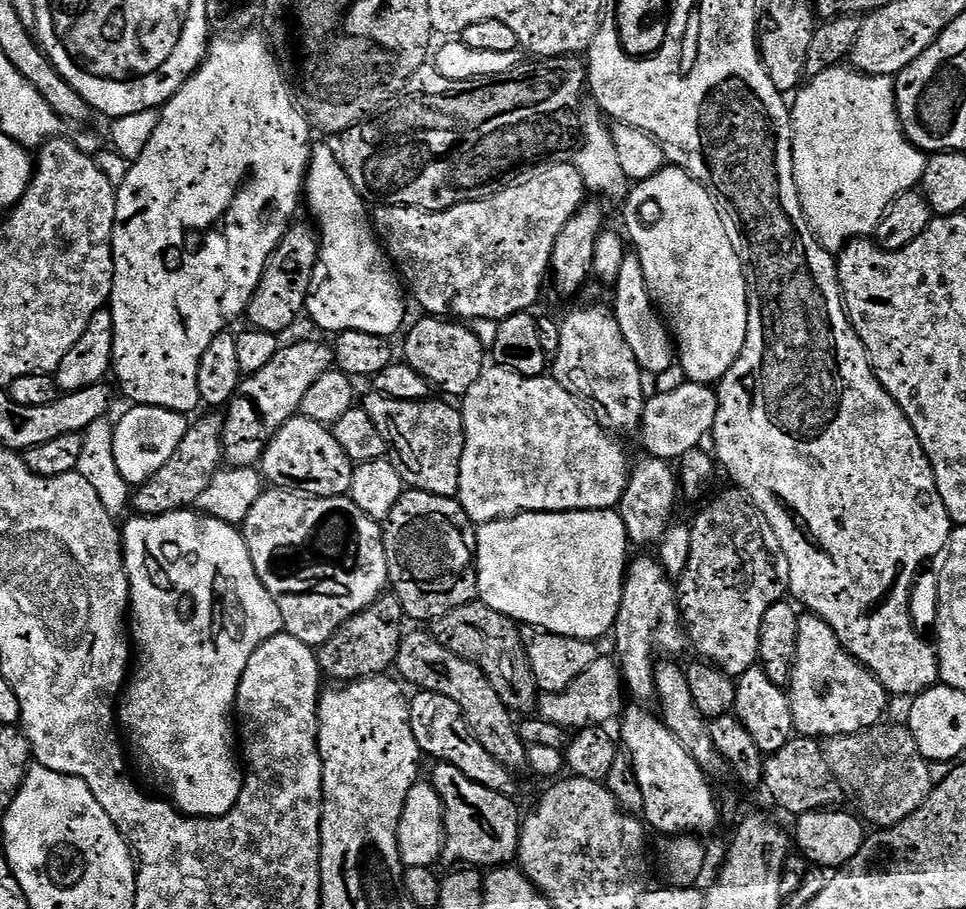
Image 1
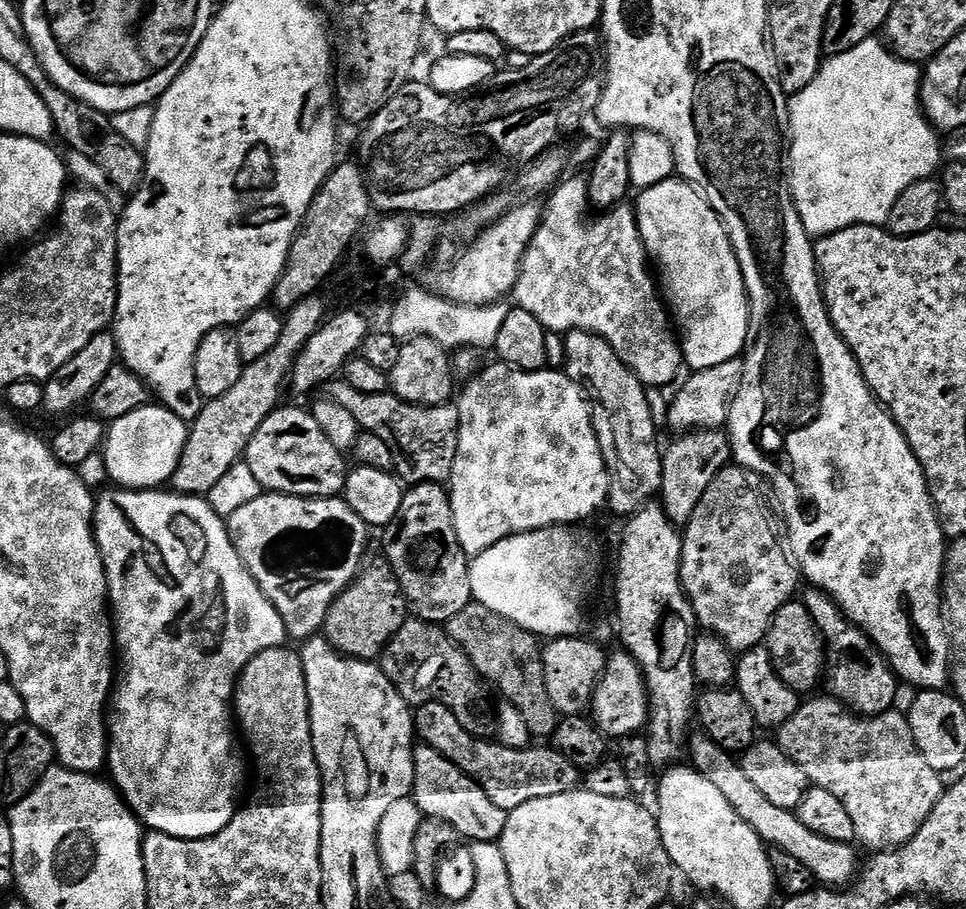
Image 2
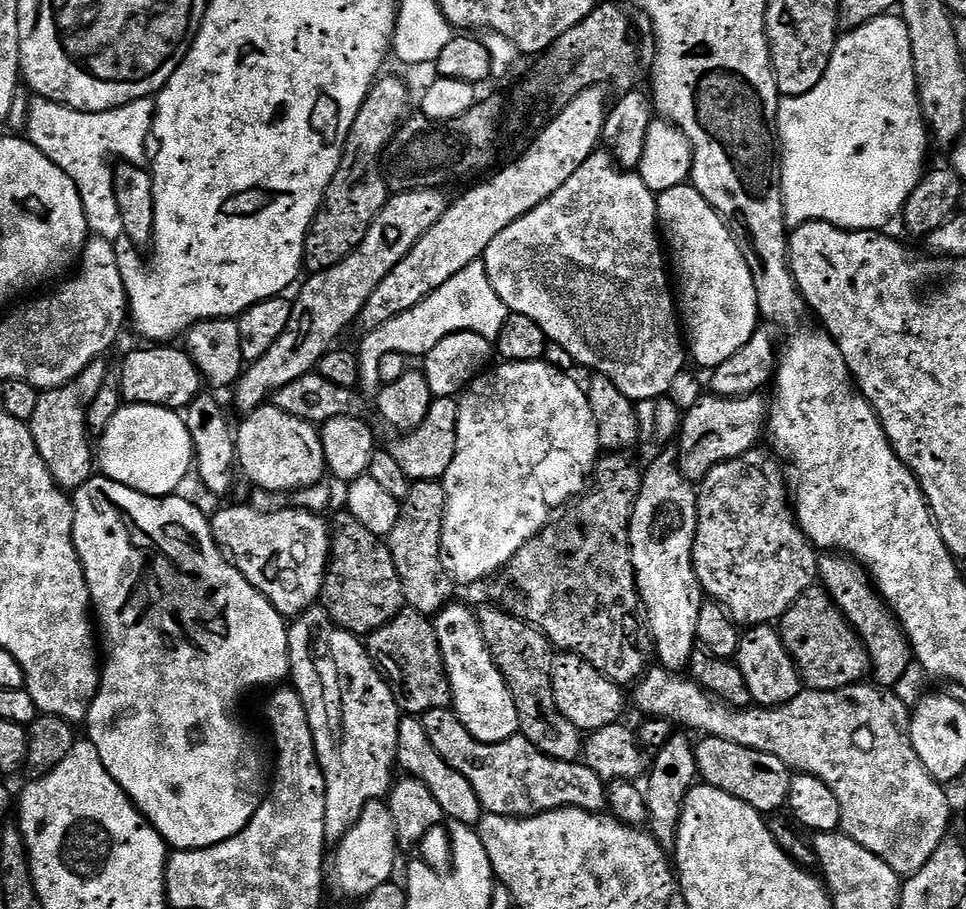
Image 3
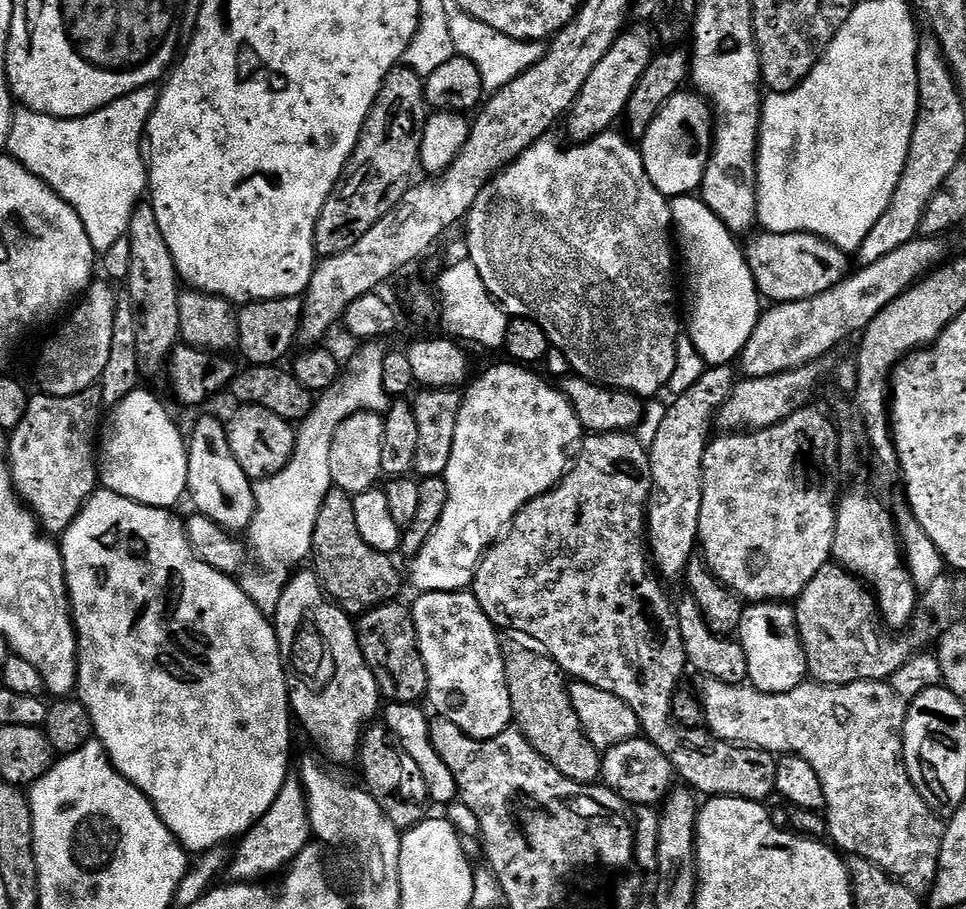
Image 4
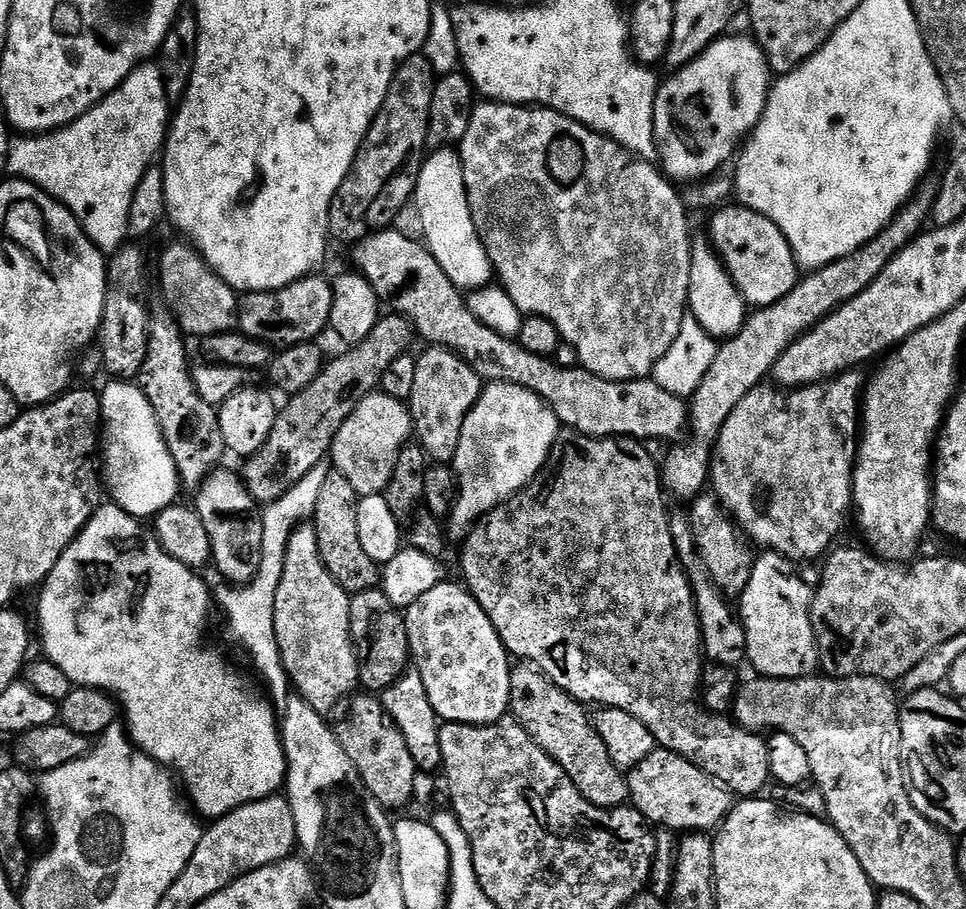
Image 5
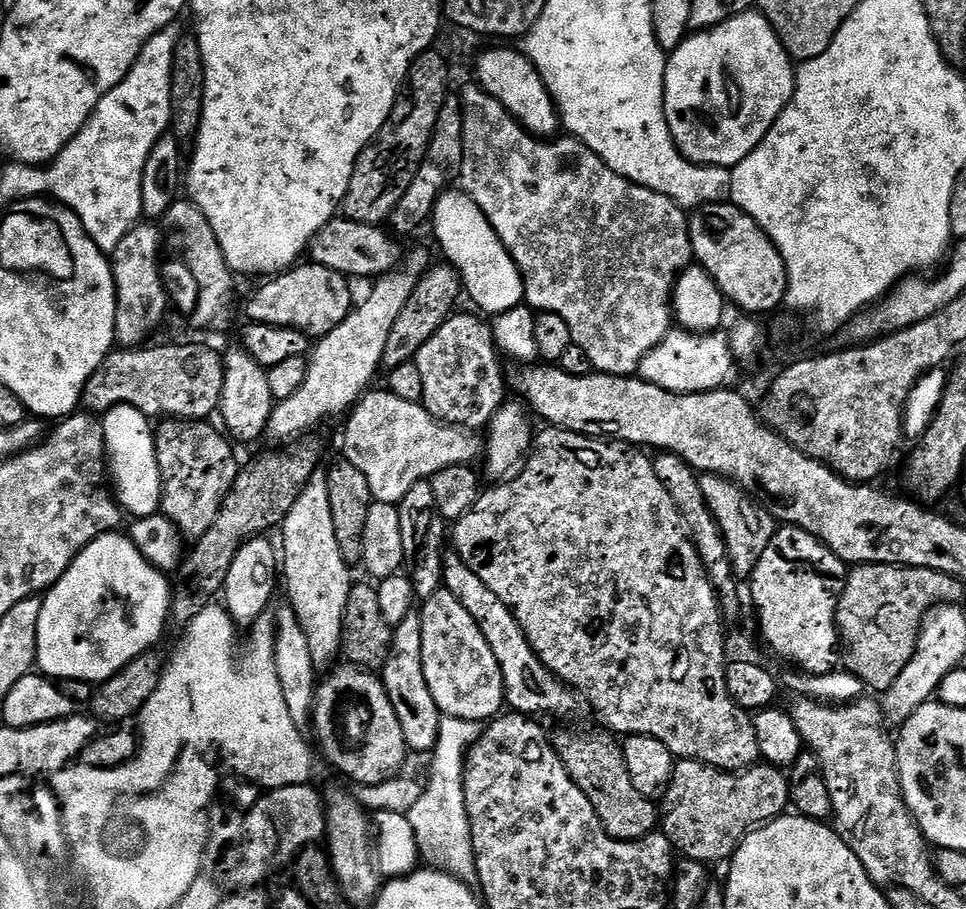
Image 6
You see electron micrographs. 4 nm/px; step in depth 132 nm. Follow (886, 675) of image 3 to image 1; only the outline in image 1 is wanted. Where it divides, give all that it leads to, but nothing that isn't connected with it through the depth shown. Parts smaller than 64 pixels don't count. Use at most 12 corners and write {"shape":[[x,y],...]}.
{"shape":[[815,614],[786,691],[804,738],[885,719],[880,679]]}

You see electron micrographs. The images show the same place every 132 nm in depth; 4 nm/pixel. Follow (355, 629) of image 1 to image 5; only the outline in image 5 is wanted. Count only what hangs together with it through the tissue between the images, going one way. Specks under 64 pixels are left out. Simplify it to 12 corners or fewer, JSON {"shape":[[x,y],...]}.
{"shape":[[329,471],[318,494],[318,550],[349,594],[381,569],[358,542],[354,486]]}

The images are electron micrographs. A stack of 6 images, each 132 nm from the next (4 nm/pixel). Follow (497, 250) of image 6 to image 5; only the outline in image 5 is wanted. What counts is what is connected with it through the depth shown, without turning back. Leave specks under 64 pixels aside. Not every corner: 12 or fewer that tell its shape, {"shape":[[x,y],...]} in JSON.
{"shape":[[437,147],[414,193],[423,243],[457,288],[494,280],[460,153]]}

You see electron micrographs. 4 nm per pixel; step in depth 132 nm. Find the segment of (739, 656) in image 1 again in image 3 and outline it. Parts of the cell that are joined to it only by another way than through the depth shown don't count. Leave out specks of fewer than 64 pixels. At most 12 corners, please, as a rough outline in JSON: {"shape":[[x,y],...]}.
{"shape":[[714,466],[692,555],[740,626],[779,621],[818,580],[784,472]]}

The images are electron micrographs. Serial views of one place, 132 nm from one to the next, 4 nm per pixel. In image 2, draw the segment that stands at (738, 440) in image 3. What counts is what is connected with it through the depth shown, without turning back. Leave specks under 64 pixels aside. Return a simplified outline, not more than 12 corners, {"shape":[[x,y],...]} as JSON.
{"shape":[[727,431],[677,435],[658,498],[684,526],[732,460]]}

